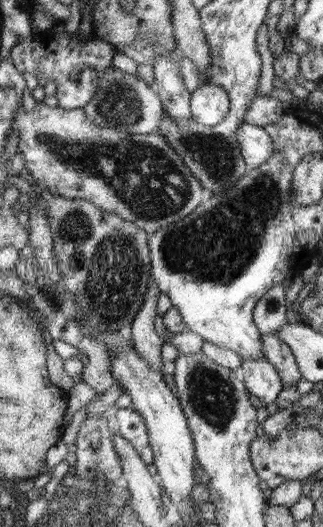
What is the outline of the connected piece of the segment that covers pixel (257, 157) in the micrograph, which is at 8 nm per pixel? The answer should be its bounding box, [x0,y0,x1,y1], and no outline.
[238,123,274,169]

